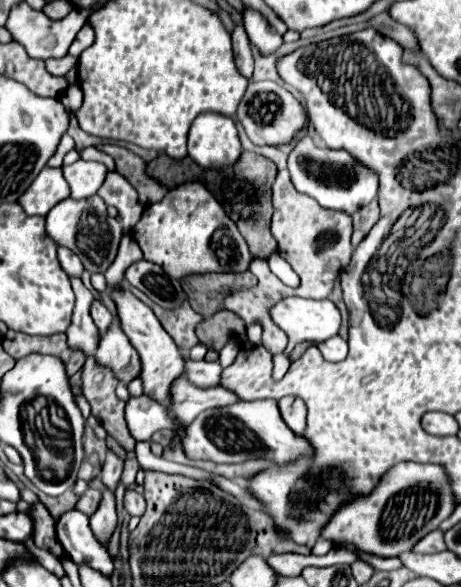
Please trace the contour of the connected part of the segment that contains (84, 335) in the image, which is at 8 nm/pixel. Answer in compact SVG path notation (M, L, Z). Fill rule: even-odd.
M80 277L70 279L74 295L76 295L76 307L72 315L72 325L66 329L68 345L72 349L80 349L86 355L94 355L96 341L98 341L98 329L90 317L90 305L94 301L94 295L90 289L84 287Z

